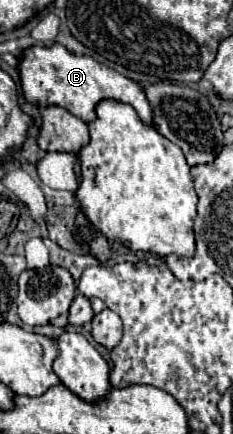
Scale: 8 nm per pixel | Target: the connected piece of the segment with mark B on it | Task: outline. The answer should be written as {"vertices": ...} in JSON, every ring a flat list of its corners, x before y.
{"vertices":[[54,43,52,47,26,49,20,61,20,79,22,79,24,97,28,101,38,105,60,105,78,119,82,119,84,123,94,121,98,101,114,99,132,105,140,121,148,127,154,127,154,115,152,115,154,111,150,109,150,101,146,101,144,89,136,81,116,73,106,65,100,65,88,55,74,55,60,43]]}

